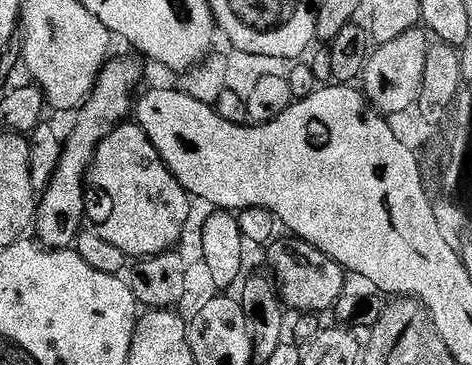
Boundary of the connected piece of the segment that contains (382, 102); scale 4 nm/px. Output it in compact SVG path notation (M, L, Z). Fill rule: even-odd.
M414 26L410 30L406 30L406 34L398 34L398 38L394 38L394 42L379 45L375 49L376 53L372 57L369 55L363 61L363 95L368 103L385 117L407 113L409 111L407 108L411 104L413 107L417 103L430 47L430 40L427 39L429 40L429 37L426 35L425 29Z

